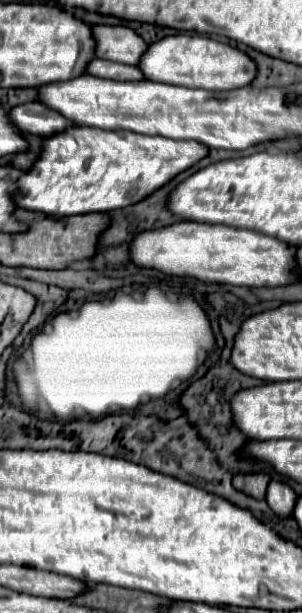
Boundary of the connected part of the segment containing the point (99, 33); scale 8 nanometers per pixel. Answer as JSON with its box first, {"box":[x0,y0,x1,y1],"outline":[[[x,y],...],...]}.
{"box":[93,26,147,66],"outline":[[[93,26],[93,36],[97,40],[97,58],[137,66],[147,50],[147,42],[131,28]]]}

